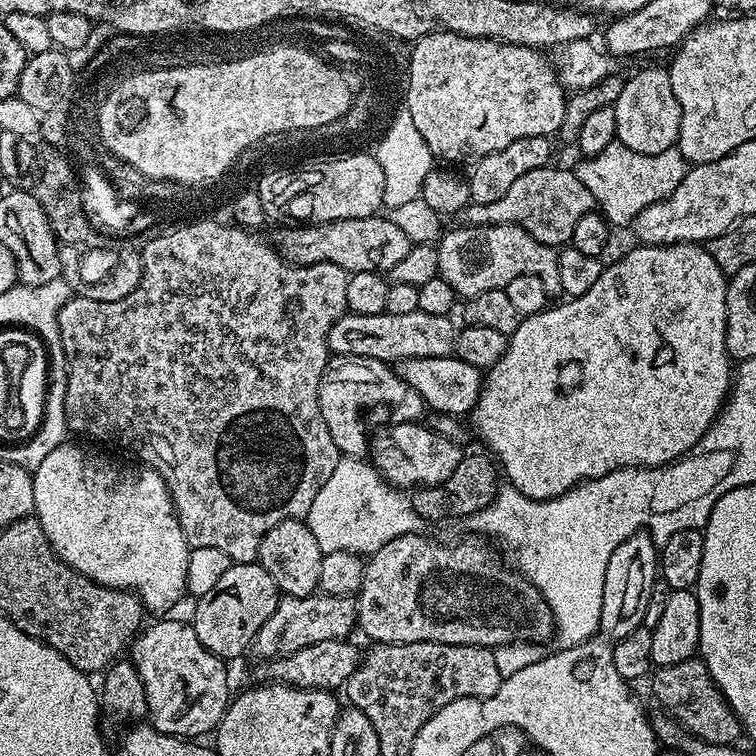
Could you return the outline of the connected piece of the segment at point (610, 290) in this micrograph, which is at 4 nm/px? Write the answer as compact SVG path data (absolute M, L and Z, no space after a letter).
M696 242L682 244L645 244L635 246L621 260L608 264L601 277L586 294L565 299L557 308L545 307L521 319L518 330L508 337L508 348L482 380L480 397L472 407L470 421L484 439L489 453L508 475L507 483L531 500L549 500L570 491L586 480L597 480L619 468L658 468L667 466L697 444L716 421L734 383L734 368L726 350L726 290L728 280L714 262L711 251Z

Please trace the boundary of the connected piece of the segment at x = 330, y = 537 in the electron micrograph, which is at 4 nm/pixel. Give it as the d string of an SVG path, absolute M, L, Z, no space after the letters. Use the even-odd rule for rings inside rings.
M341 455L338 466L334 466L334 474L330 474L328 481L320 487L310 506L306 523L325 553L346 550L364 554L369 551L364 540L369 540L372 546L382 545L403 532L415 532L421 527L422 521L413 513L411 503L393 491L371 463L364 462L354 456ZM387 508L400 509L389 516L380 516Z

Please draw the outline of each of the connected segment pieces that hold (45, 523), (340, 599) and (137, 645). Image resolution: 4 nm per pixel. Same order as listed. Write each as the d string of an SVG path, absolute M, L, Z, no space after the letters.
M65 442L57 446L56 449L50 450L50 454L46 454L46 458L42 458L42 462L38 465L35 470L32 472L32 481L34 482L34 506L35 517L40 521L40 525L42 526L42 530L46 534L46 538L50 542L50 546L56 552L56 557L60 559L62 562L66 562L72 567L75 572L80 572L84 576L88 576L94 581L95 584L105 584L106 586L110 586L111 588L123 588L130 592L135 592L137 596L140 598L140 603L144 605L145 609L149 613L152 612L160 612L156 614L168 614L172 607L175 606L176 603L179 602L180 599L185 599L186 596L186 566L188 565L188 553L190 551L188 543L186 542L186 538L182 534L182 526L180 525L180 520L176 517L175 512L172 511L172 495L168 493L168 483L160 477L159 472L156 471L155 468L151 466L139 466L140 468L135 468L132 464L119 464L116 460L111 460L108 456L103 456L100 452L91 452L88 448L83 448L80 444L71 444L71 442Z
M284 596L278 602L274 614L262 622L254 641L254 652L264 660L275 660L278 656L289 656L314 642L342 640L351 637L357 627L356 602L351 596Z
M168 619L149 623L130 644L130 659L146 690L147 719L167 736L204 738L200 736L215 733L230 703L227 667L198 642L191 623Z

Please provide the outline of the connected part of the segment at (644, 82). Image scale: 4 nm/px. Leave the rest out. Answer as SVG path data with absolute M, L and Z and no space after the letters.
M667 67L646 68L627 77L614 105L616 140L638 154L662 154L680 139L680 107L670 86Z

